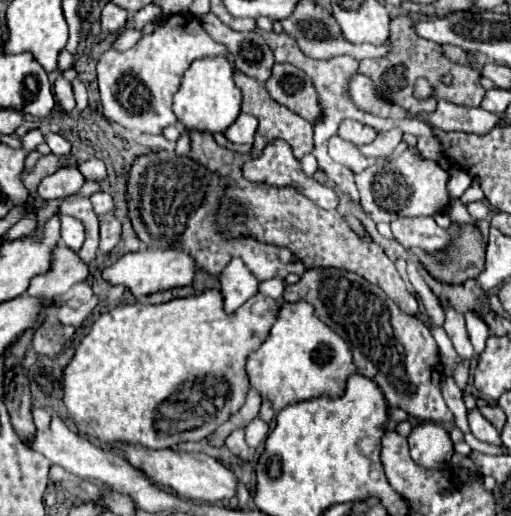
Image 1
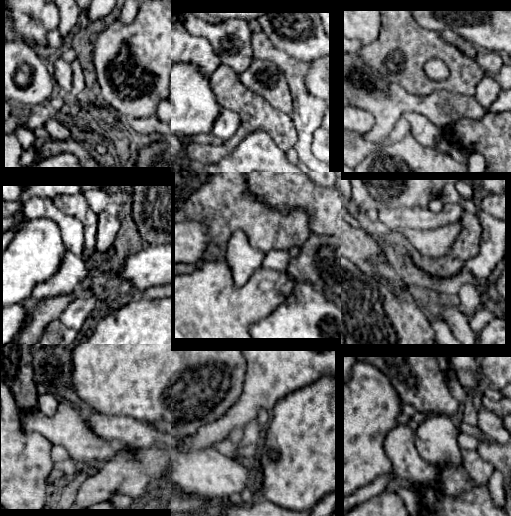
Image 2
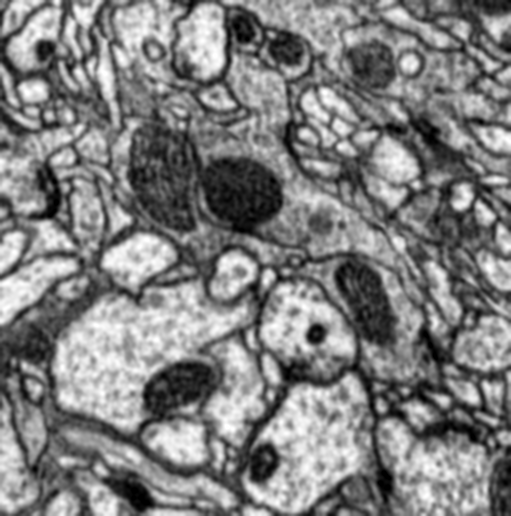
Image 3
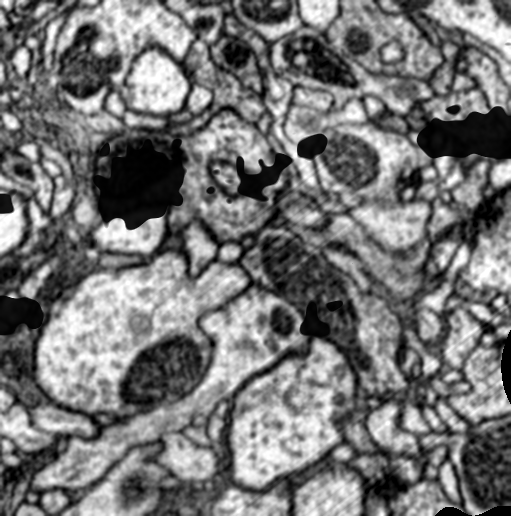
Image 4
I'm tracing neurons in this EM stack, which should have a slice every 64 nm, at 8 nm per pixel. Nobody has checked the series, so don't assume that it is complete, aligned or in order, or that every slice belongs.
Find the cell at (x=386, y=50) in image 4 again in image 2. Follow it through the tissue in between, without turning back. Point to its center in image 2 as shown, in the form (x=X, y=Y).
(x=438, y=72)

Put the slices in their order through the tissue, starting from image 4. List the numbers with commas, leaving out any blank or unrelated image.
4, 2, 1, 3

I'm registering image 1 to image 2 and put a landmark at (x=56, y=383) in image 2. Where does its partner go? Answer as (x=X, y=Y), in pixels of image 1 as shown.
(x=53, y=400)

